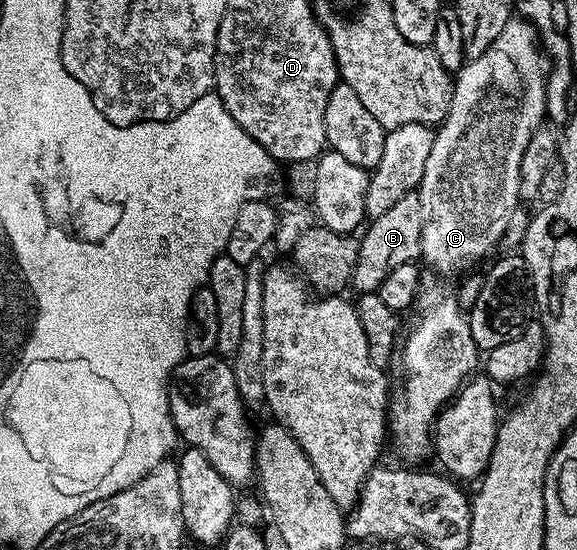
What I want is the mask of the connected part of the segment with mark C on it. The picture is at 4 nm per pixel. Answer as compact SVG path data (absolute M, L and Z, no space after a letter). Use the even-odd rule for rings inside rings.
M514 16L506 24L506 28L502 28L502 32L498 32L498 40L494 40L494 44L490 44L490 48L486 48L486 52L482 52L482 56L471 59L455 75L452 87L452 103L448 109L448 115L443 122L439 123L438 129L435 131L436 139L430 148L430 156L426 160L426 168L422 172L422 180L418 187L420 215L422 216L420 258L425 267L428 265L430 269L437 270L440 274L457 273L456 275L459 275L461 272L475 267L472 265L479 258L486 257L492 249L495 251L499 247L500 237L506 232L506 224L510 224L510 216L517 210L520 202L520 165L522 164L522 156L526 152L526 144L530 144L530 136L534 136L534 132L546 118L549 69L550 66L546 61L546 54L542 49L540 35L536 27L532 23L524 21L523 18Z

